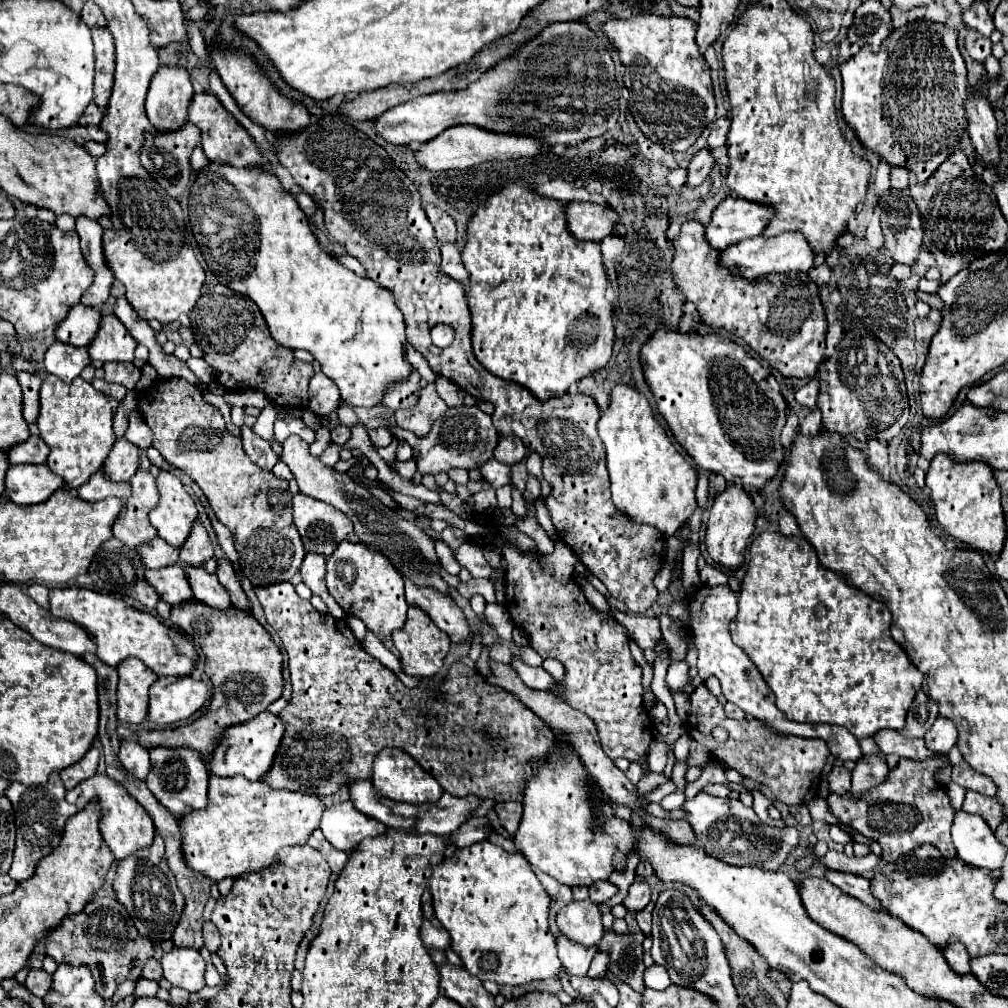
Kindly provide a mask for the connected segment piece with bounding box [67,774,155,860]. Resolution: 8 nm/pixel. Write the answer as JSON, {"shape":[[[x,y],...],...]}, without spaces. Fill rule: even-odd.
{"shape":[[[95,774],[87,782],[81,782],[73,790],[69,790],[67,802],[75,804],[79,810],[83,810],[91,802],[99,804],[101,808],[99,828],[101,828],[103,840],[119,860],[127,858],[135,850],[141,850],[153,842],[155,826],[151,822],[151,816],[143,810],[143,806],[139,806],[139,802],[135,802],[135,798],[131,798],[131,794],[123,790],[123,786],[119,786],[119,782],[115,782],[113,778],[107,778],[107,774]]]}

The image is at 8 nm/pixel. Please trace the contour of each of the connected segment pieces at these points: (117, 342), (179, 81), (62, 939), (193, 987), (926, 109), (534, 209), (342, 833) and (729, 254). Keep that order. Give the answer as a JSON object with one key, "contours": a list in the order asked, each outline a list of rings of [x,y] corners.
{"contours":[[[[105,314],[99,324],[99,332],[89,344],[89,356],[101,362],[133,362],[133,352],[137,348],[135,338],[127,334],[127,328],[115,318],[115,314]]],[[[161,66],[151,80],[147,94],[147,118],[157,132],[179,130],[187,122],[187,108],[193,98],[193,86],[185,68]]],[[[93,898],[83,912],[65,918],[47,938],[45,952],[55,958],[57,964],[87,964],[93,972],[97,992],[109,1000],[117,986],[127,978],[139,978],[141,968],[153,956],[149,938],[143,938],[131,922],[123,904],[113,898]]],[[[173,948],[163,954],[161,966],[165,978],[187,992],[199,992],[205,986],[205,960],[195,948]]],[[[913,20],[899,30],[893,30],[891,36],[883,40],[879,52],[871,50],[871,46],[863,46],[839,68],[843,76],[841,110],[847,124],[855,128],[857,138],[865,144],[865,148],[877,152],[889,164],[913,170],[917,182],[923,184],[955,150],[963,130],[967,128],[965,102],[969,84],[965,60],[957,48],[957,28],[929,20]]],[[[511,182],[511,186],[505,186],[503,190],[499,190],[497,194],[493,194],[491,198],[487,198],[485,206],[479,206],[479,210],[471,216],[471,222],[467,222],[467,244],[461,252],[463,258],[463,266],[467,268],[469,276],[469,292],[467,292],[467,302],[469,302],[469,310],[471,310],[471,324],[473,324],[473,350],[477,360],[495,376],[517,382],[521,386],[525,386],[529,392],[533,392],[539,400],[547,400],[551,396],[563,396],[565,392],[569,392],[583,376],[595,372],[597,368],[603,368],[609,358],[611,358],[611,350],[613,350],[613,340],[615,340],[615,328],[613,328],[613,306],[605,296],[607,290],[607,270],[603,266],[603,258],[601,258],[601,250],[599,244],[595,242],[579,242],[577,238],[571,238],[571,232],[567,230],[567,218],[563,218],[563,202],[553,200],[553,198],[545,198],[539,196],[529,182]]],[[[351,800],[325,808],[319,828],[325,838],[343,852],[351,852],[363,838],[385,834],[385,826],[355,810]]],[[[783,232],[775,238],[763,238],[763,236],[747,238],[721,252],[721,264],[727,266],[733,274],[741,274],[749,280],[769,272],[787,272],[787,270],[809,272],[813,268],[813,260],[815,260],[815,254],[811,246],[807,246],[807,240],[803,238],[803,234],[799,232]]]]}

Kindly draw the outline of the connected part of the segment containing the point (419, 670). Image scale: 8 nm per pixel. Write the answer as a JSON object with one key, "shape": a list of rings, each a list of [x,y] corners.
{"shape":[[[409,606],[405,626],[395,630],[391,634],[391,638],[393,638],[395,648],[399,650],[399,660],[403,664],[403,670],[411,676],[433,676],[443,666],[443,658],[447,656],[449,646],[451,646],[449,636],[445,632],[441,632],[431,622],[431,618],[427,618],[427,614],[423,614],[419,610],[419,606]]]}

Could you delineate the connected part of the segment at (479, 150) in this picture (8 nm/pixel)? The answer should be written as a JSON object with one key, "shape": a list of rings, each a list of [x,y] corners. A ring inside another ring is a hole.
{"shape":[[[453,126],[451,130],[443,130],[439,138],[421,144],[415,152],[415,160],[419,166],[441,172],[441,170],[463,170],[491,160],[517,160],[531,158],[543,152],[543,142],[535,142],[535,138],[519,138],[517,134],[491,134],[491,130],[479,130],[479,126]]]}

